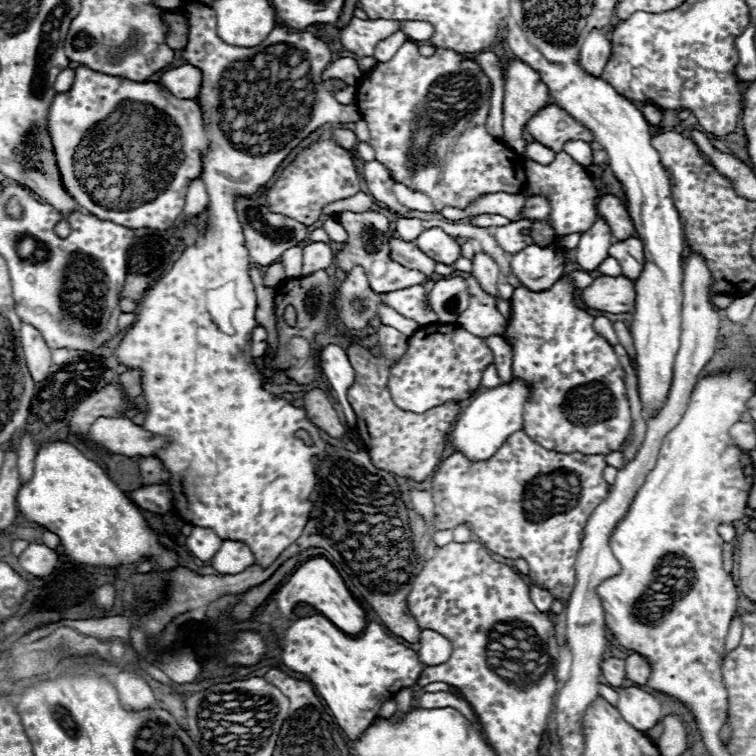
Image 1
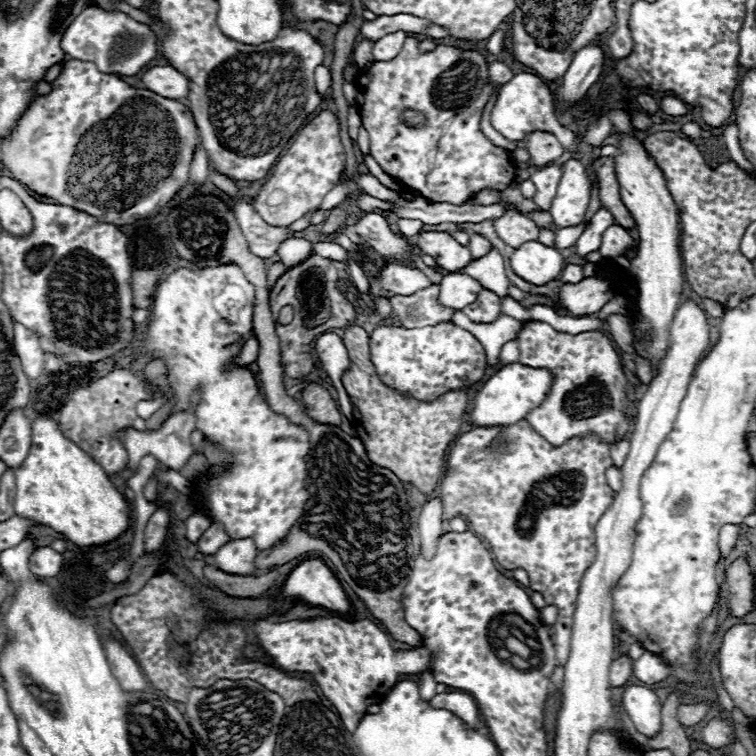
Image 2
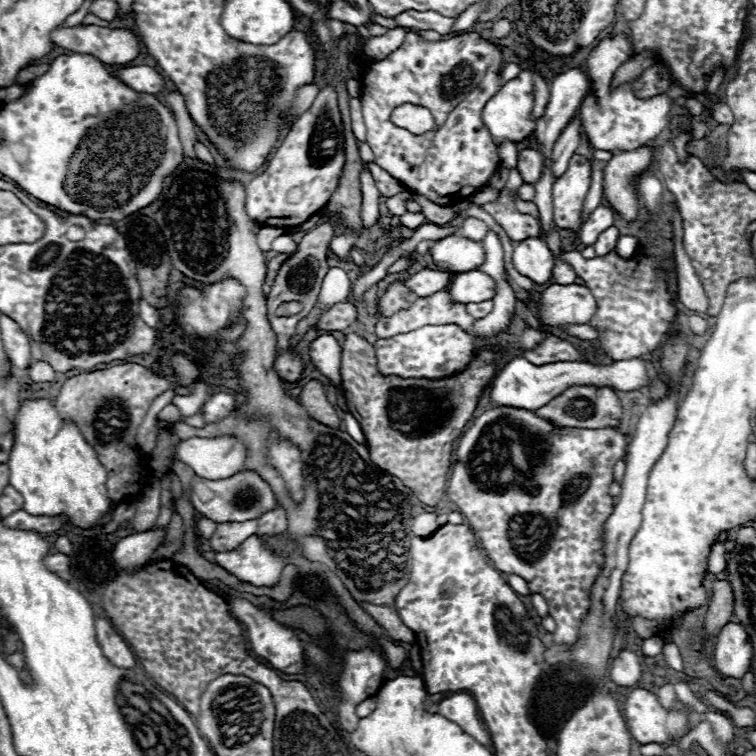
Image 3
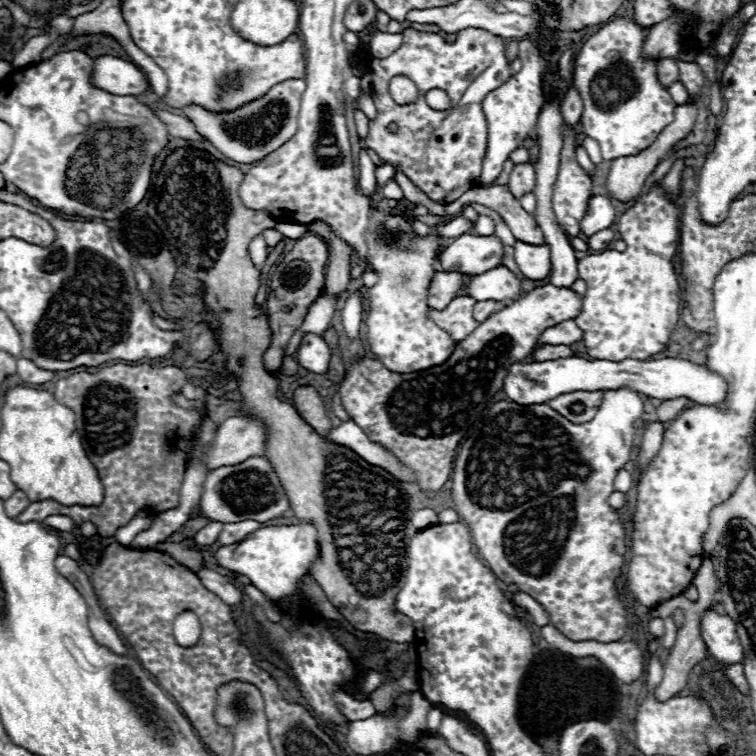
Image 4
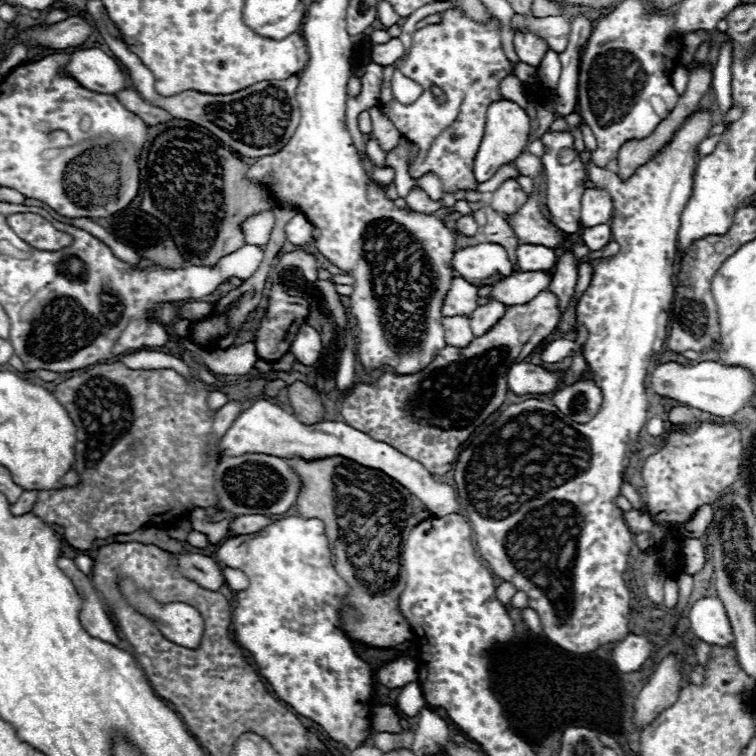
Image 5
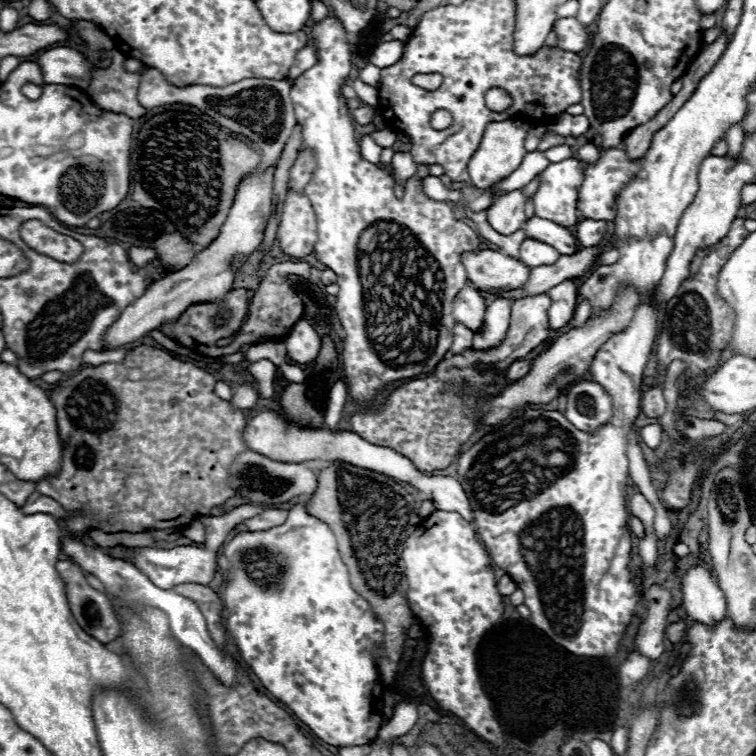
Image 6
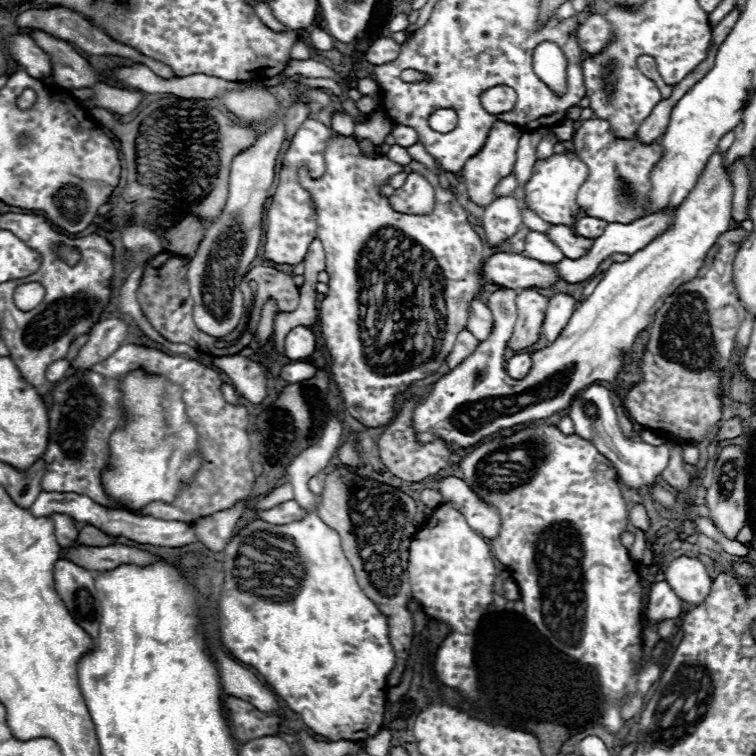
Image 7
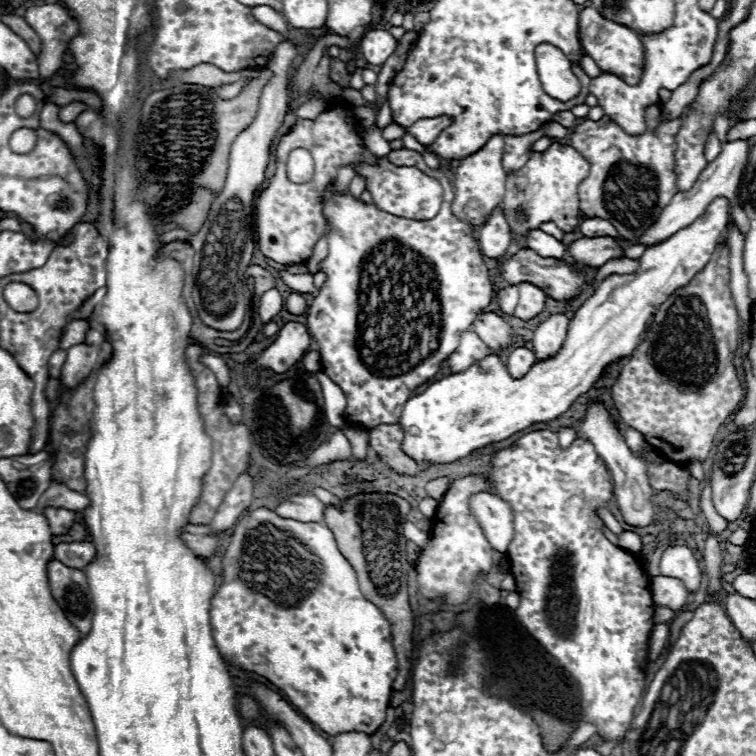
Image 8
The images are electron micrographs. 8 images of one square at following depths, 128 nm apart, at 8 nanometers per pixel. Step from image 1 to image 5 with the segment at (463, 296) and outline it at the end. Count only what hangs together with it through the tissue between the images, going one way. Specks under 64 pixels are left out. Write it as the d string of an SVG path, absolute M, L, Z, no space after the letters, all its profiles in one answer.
M538 270L538 272L516 272L508 278L498 280L492 288L492 300L498 300L506 306L524 304L538 296L538 292L548 290L552 280L552 272Z

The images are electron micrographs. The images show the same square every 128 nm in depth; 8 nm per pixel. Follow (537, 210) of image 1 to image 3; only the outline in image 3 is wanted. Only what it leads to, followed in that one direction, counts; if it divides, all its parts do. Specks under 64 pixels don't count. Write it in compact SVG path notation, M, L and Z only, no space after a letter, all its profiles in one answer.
M574 116L572 122L564 128L562 136L558 138L556 146L554 146L554 154L552 154L552 172L556 178L560 178L566 168L568 168L568 162L570 158L576 154L576 148L580 146L582 142L582 124L580 120Z

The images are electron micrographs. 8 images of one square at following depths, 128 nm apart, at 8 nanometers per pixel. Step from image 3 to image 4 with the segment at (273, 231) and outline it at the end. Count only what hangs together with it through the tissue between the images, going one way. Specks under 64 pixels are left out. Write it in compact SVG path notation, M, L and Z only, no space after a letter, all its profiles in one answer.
M256 236L250 242L250 260L254 260L254 264L258 264L258 268L260 268L260 266L264 266L266 256L268 256L268 246L262 236Z

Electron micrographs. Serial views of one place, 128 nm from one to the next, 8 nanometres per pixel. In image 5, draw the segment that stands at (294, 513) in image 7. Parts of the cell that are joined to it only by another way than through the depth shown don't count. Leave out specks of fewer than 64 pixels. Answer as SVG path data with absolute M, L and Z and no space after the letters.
M248 514L248 516L240 516L236 522L230 524L232 534L252 534L258 532L262 528L266 528L268 524L272 524L274 520L268 516L258 516L258 514Z

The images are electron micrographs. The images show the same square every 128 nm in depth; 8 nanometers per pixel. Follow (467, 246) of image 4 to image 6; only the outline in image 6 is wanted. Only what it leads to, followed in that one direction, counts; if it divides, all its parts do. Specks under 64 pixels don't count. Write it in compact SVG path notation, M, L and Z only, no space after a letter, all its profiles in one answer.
M498 250L466 252L462 256L468 280L480 292L506 292L520 288L526 282L530 268L516 258L510 258Z

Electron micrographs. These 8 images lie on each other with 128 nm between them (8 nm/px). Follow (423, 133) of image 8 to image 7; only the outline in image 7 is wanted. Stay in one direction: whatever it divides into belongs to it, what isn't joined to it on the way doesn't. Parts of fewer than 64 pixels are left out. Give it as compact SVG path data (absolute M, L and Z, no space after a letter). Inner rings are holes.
M436 110L430 118L428 118L428 126L434 130L434 132L450 132L454 130L458 124L458 118L456 118L456 112L454 110ZM398 124L398 126L394 126L390 134L394 136L396 144L400 144L400 146L404 146L404 148L408 148L408 146L410 146L410 140L412 140L412 142L416 142L416 140L418 140L416 130L410 130L408 126L400 126L400 124Z

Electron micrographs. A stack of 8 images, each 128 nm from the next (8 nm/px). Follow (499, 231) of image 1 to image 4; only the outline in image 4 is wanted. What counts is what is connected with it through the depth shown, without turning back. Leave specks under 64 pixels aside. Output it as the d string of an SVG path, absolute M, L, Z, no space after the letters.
M506 186L472 188L470 192L464 192L458 200L450 204L442 202L442 206L446 214L458 214L462 206L472 204L472 202L478 202L482 206L496 210L502 216L502 220L508 224L508 228L512 230L516 240L522 240L526 244L546 244L536 218L520 206L520 202L508 192Z

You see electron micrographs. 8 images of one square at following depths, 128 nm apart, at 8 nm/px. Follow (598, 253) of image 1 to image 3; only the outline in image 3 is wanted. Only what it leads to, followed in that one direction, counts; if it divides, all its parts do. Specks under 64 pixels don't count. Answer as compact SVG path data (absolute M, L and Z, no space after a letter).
M598 206L592 210L592 214L588 216L588 220L582 224L580 230L580 240L584 246L592 246L598 238L598 234L602 234L606 228L610 228L614 224L616 212L608 206Z

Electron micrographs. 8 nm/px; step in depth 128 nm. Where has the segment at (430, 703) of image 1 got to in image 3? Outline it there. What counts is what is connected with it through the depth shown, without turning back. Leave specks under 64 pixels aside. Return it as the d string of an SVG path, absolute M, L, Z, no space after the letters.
M458 692L458 694L452 694L450 698L444 698L438 704L438 712L442 716L446 716L448 720L454 720L466 734L474 736L480 744L486 744L486 748L490 748L492 740L490 740L488 732L482 726L476 702L470 694Z

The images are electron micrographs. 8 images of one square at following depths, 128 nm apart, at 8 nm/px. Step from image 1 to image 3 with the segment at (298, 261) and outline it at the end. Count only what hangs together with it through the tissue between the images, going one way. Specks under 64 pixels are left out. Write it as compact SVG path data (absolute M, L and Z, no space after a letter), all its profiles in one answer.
M290 234L278 236L278 238L274 240L274 244L272 244L272 250L274 250L274 252L284 252L284 254L288 254L288 256L292 256L292 254L296 252L296 248L298 248L298 244L290 238Z

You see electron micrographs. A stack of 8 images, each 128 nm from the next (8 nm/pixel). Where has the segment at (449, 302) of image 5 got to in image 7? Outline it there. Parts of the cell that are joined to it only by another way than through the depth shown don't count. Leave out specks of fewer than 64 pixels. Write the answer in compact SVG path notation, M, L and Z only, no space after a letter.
M474 300L470 304L470 310L468 310L468 322L466 322L466 330L474 332L474 336L482 342L490 336L494 328L494 318L488 310L488 306L482 302L482 300Z

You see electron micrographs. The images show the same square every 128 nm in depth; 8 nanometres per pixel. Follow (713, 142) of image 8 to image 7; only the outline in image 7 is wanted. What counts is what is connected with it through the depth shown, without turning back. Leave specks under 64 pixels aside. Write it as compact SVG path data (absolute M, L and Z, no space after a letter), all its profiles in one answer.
M714 152L694 192L682 202L674 230L632 254L630 260L614 262L596 290L576 308L562 334L540 350L540 354L532 354L532 368L522 380L512 380L506 374L504 356L500 358L500 342L496 342L504 340L504 326L512 326L512 316L516 316L516 292L510 288L492 292L486 300L494 316L490 338L480 342L474 354L458 368L444 374L412 412L418 444L444 440L450 446L468 448L500 430L544 420L566 410L580 390L598 380L612 382L624 366L622 356L630 352L638 334L650 326L654 312L662 308L666 296L680 284L692 280L704 266L708 250L730 226L730 206L732 182L722 170L722 156Z

